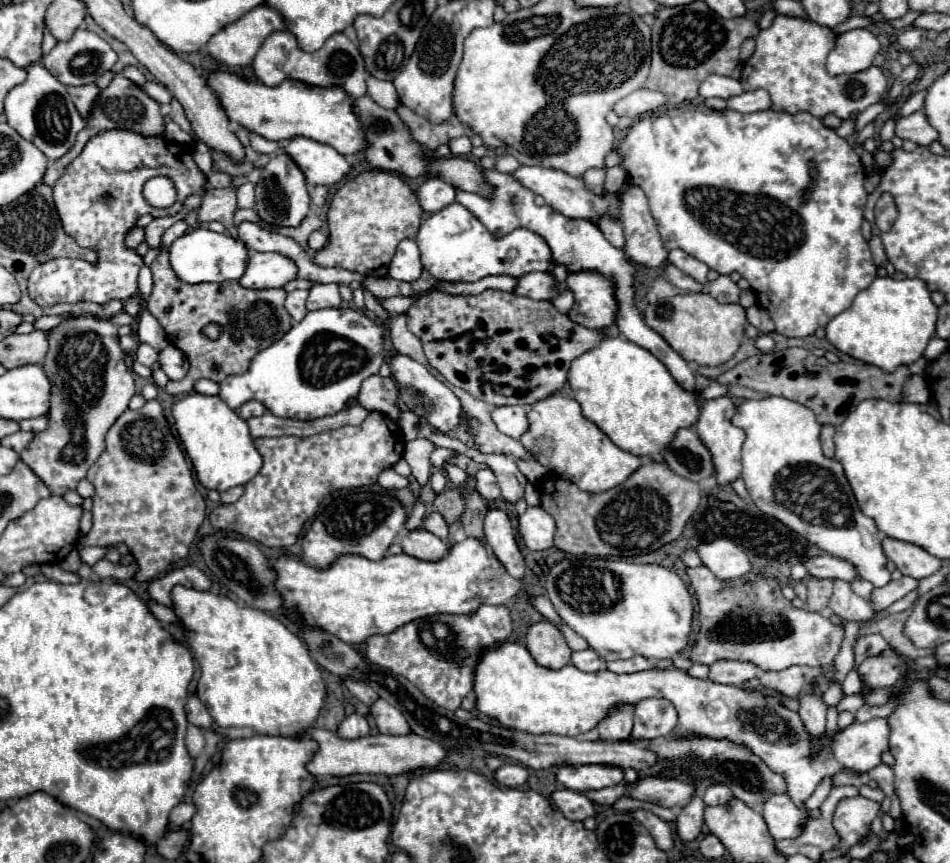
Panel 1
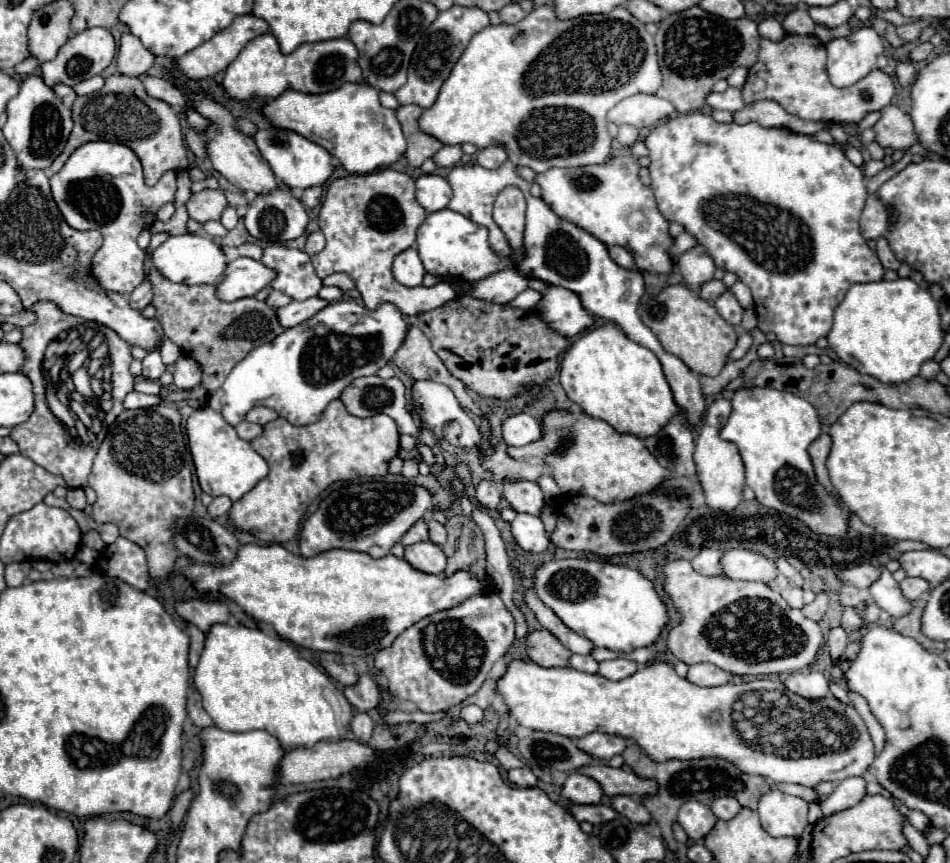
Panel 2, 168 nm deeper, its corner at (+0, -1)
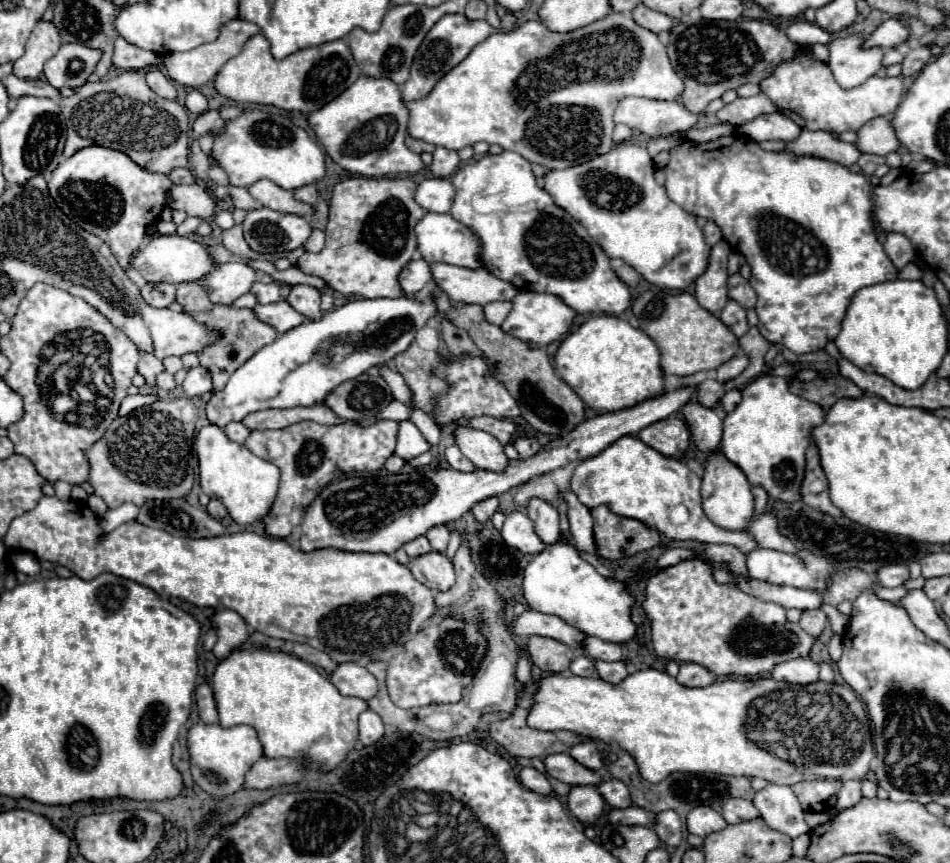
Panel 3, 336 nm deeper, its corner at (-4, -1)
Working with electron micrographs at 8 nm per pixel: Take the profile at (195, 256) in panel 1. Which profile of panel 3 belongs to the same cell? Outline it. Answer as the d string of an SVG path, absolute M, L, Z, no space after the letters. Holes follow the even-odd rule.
M179 234L151 236L151 240L143 248L133 252L129 264L137 272L141 272L141 276L147 282L173 282L173 284L201 280L213 268L213 260L207 254L205 246L201 246L199 242L195 242L195 240L187 238L187 236L179 236Z

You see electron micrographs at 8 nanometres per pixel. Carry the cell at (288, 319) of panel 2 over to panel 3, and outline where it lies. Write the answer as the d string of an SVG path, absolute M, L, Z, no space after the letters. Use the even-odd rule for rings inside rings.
M285 300L275 302L275 304L257 304L253 308L253 312L261 322L273 326L281 334L303 322L301 314L297 314L297 310L293 310L289 306L289 302L285 302Z

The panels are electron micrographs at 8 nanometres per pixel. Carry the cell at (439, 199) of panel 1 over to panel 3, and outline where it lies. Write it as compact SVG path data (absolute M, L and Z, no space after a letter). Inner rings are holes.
M429 178L417 186L415 200L425 212L449 212L455 188L447 178Z

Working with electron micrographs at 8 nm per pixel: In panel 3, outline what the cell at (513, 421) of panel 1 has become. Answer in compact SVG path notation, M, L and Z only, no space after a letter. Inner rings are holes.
M529 436L529 438L517 438L517 442L513 442L513 446L517 448L521 460L527 460L527 458L535 456L535 454L541 450L541 446L539 446L539 442L537 442L535 436Z

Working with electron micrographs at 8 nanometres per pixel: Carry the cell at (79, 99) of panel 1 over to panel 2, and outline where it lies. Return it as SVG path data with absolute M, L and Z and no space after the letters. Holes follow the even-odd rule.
M57 84L53 90L55 90L55 94L57 94L59 98L63 98L63 102L65 102L69 108L73 106L73 102L75 102L77 94L75 94L75 90L73 90L71 86L65 86L65 84Z

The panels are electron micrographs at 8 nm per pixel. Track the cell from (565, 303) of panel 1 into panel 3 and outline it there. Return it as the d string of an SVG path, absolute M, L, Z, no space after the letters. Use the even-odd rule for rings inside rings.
M489 302L483 306L483 312L485 312L485 318L491 322L491 324L501 324L507 314L511 310L511 302Z

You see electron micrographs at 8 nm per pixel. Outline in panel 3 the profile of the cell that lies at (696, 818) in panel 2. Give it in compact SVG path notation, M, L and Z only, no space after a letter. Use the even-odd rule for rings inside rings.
M697 806L687 816L687 830L701 838L705 838L713 832L719 832L725 826L727 826L727 822L723 820L723 816L719 812L715 812L711 806Z

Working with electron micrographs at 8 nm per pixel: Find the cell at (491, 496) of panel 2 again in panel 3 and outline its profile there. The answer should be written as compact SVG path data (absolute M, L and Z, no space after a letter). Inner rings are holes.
M487 498L487 500L479 502L479 504L475 504L475 506L473 506L473 516L475 516L475 520L481 522L481 524L487 522L487 520L491 520L491 516L497 512L497 506L499 506L497 498Z

